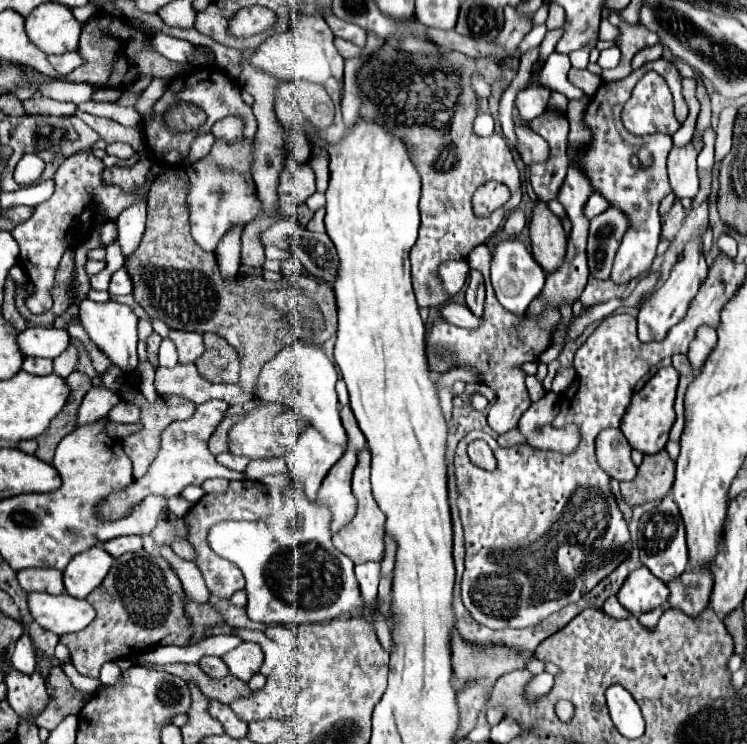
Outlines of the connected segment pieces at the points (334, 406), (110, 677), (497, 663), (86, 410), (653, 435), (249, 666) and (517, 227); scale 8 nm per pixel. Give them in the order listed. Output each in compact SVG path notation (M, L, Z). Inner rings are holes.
M293 343L277 353L275 359L265 363L259 375L259 397L263 401L283 403L311 427L315 427L329 443L349 449L349 437L339 419L339 401L335 393L337 369L323 353L321 345Z
M107 663L107 665L103 665L103 669L101 669L101 677L99 677L99 679L101 679L103 685L115 685L119 677L121 677L119 667L113 665L113 663Z
M459 631L451 633L451 667L455 673L453 683L463 685L467 679L489 679L495 683L501 675L523 669L533 653L515 651L507 645L477 645L465 641Z
M105 387L101 389L91 389L83 403L79 405L79 411L77 411L77 427L83 427L83 425L91 425L91 423L97 423L99 419L105 419L107 413L111 411L113 405L117 405L121 399L115 391L109 391Z
M661 367L647 383L641 391L633 393L631 403L627 405L627 413L623 415L621 421L621 431L627 437L629 445L637 451L641 451L643 455L651 455L657 453L661 449L665 449L667 439L669 439L669 429L675 423L675 411L673 411L673 403L675 403L675 391L677 391L677 373L673 367Z
M243 641L239 643L233 651L223 655L223 661L227 663L229 671L241 679L241 681L249 681L263 665L263 651L257 643L249 643Z
M515 209L515 211L509 215L503 231L505 231L505 235L509 235L509 237L517 237L517 235L523 231L523 227L525 227L525 215L523 215L523 211Z

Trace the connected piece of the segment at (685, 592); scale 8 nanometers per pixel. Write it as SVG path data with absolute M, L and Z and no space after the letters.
M709 567L685 569L675 581L667 583L671 595L669 605L683 609L687 615L697 615L709 605L713 575Z

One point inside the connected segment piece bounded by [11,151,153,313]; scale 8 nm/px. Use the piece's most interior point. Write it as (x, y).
(80, 195)

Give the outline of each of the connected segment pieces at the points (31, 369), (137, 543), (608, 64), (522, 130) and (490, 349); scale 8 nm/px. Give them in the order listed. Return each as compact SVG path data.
M25 357L23 359L23 371L31 375L49 375L53 371L53 361L51 359L37 359L37 357Z
M129 535L129 537L115 537L107 543L103 543L103 549L111 555L111 557L119 557L123 553L135 553L139 551L143 545L141 545L141 537L137 535Z
M609 47L609 49L603 49L601 55L599 55L599 67L601 69L611 69L615 65L619 65L619 49L617 47Z
M515 125L515 135L517 135L517 151L527 165L531 161L545 161L549 147L543 137L539 137L527 125Z
M479 245L475 251L471 251L471 257L467 257L467 263L469 263L469 267L475 267L483 273L485 285L487 285L483 325L475 331L467 331L467 337L461 337L459 327L447 323L441 317L435 317L431 327L427 329L425 355L427 355L429 371L431 371L433 377L437 377L441 373L447 373L455 367L463 367L463 369L469 369L473 375L477 375L481 379L481 383L489 385L495 391L497 401L489 409L487 421L489 421L489 427L493 431L503 435L509 429L517 427L519 417L531 405L531 399L529 399L527 389L525 389L525 377L527 375L521 369L521 365L527 363L527 361L537 361L539 355L553 345L553 333L555 333L557 325L561 323L561 313L559 313L559 309L555 308L545 309L537 317L531 317L527 313L525 315L509 313L497 301L497 297L493 293L493 287L491 287L491 251L489 251L487 245Z

